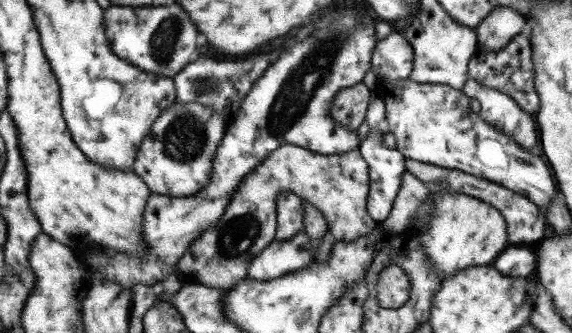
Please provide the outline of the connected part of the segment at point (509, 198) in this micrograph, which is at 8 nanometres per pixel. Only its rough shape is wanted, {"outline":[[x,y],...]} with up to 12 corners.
{"outline":[[405,159],[423,183],[491,204],[502,216],[507,242],[537,243],[543,211],[503,186],[456,169]]}

